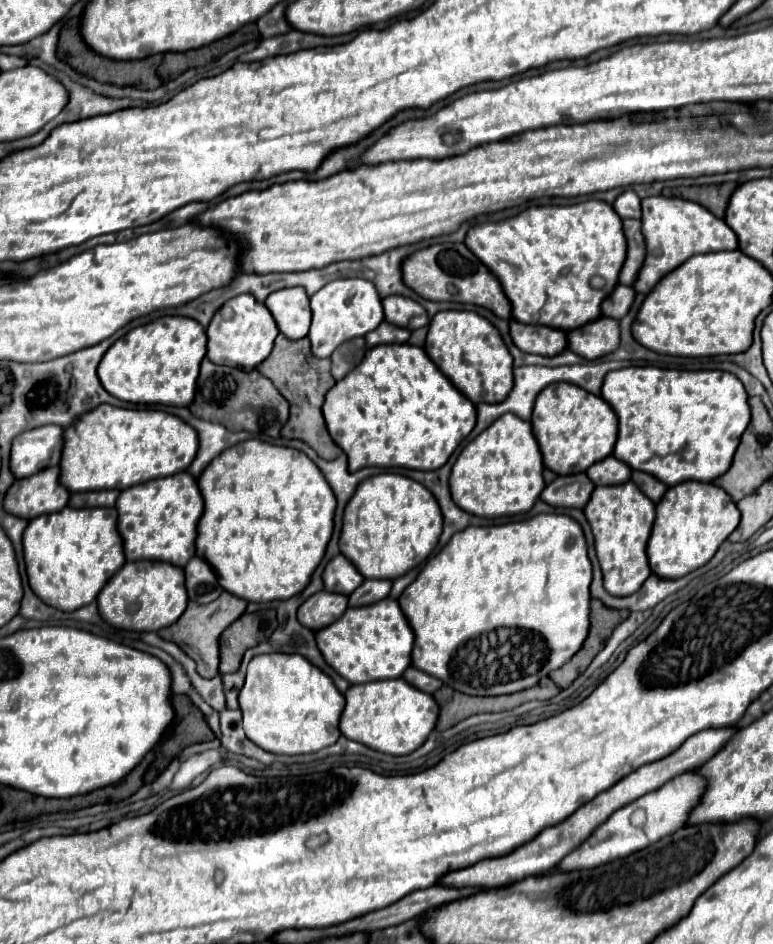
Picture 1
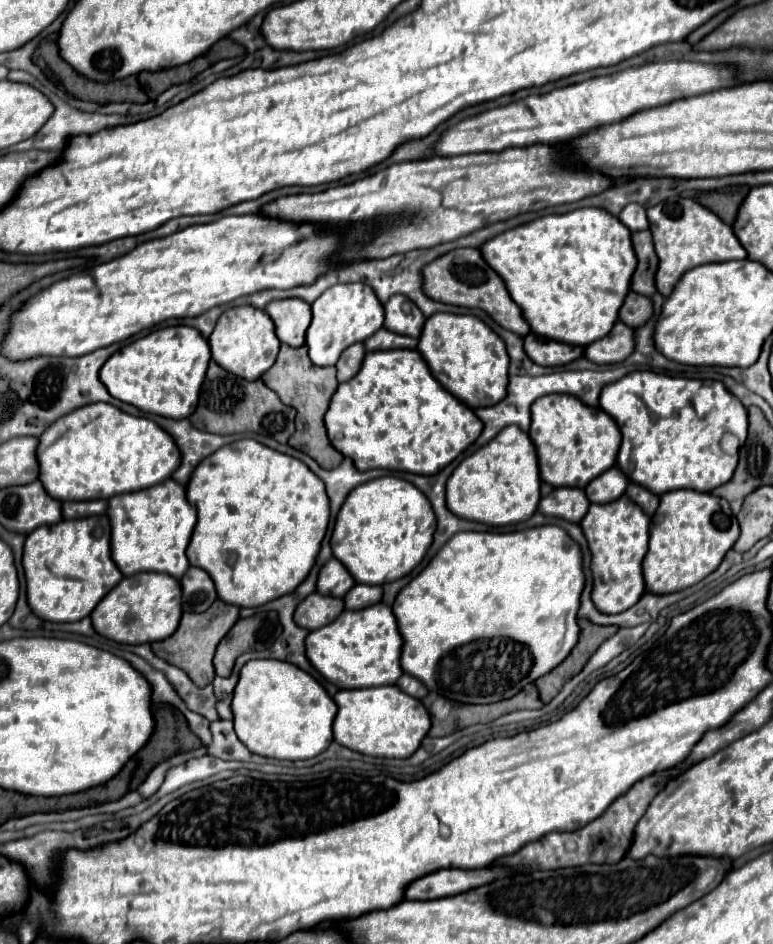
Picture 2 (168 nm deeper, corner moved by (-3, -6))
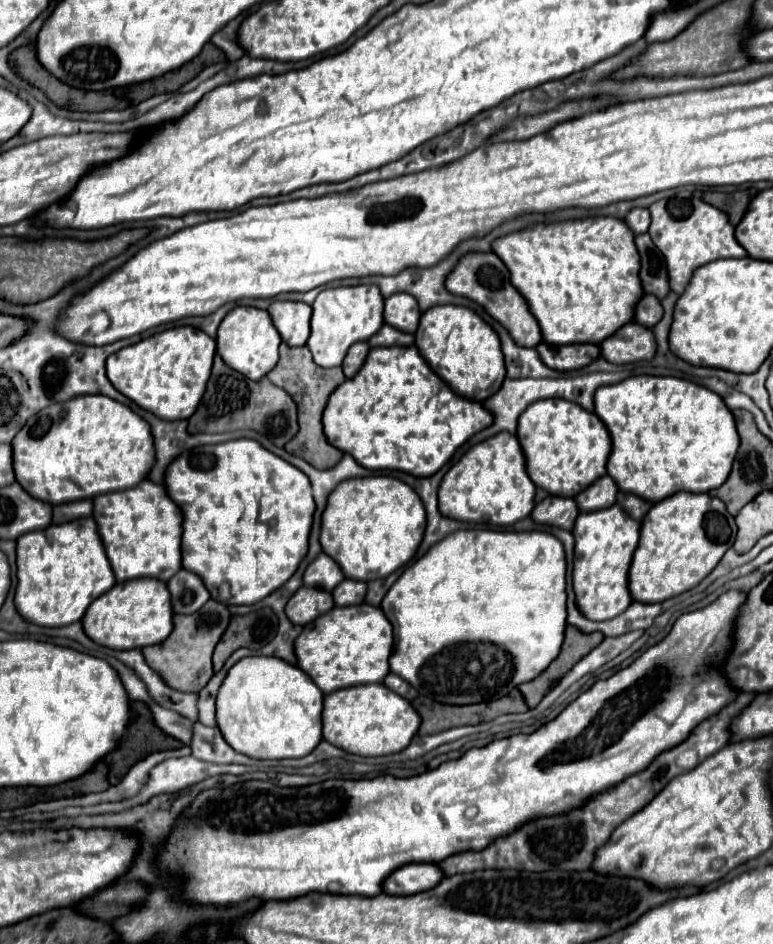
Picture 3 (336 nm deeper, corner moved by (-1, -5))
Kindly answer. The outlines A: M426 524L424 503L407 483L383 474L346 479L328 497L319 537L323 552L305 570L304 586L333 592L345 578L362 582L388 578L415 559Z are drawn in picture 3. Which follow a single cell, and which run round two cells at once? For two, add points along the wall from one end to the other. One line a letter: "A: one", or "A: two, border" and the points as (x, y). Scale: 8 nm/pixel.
A: two, border (323, 552), (338, 565), (346, 577)

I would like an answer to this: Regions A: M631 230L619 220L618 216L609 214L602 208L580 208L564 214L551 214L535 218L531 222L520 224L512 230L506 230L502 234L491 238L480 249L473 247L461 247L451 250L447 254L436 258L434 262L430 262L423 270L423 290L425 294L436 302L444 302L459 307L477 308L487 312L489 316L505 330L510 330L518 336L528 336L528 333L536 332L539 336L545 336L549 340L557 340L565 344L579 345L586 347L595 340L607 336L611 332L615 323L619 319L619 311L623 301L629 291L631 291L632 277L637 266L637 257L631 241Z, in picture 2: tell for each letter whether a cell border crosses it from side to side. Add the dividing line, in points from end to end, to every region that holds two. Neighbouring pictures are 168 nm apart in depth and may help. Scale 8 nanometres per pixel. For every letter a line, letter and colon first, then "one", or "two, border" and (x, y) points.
A: two, border (480, 249), (485, 262), (504, 281), (510, 298), (520, 309), (532, 330)

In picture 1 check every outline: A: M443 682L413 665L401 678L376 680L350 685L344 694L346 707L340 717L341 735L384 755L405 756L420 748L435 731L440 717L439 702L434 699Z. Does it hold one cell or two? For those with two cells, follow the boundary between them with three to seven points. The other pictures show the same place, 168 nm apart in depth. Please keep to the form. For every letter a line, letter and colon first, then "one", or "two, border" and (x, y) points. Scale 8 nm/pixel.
A: two, border (401, 678), (418, 689), (433, 695)

